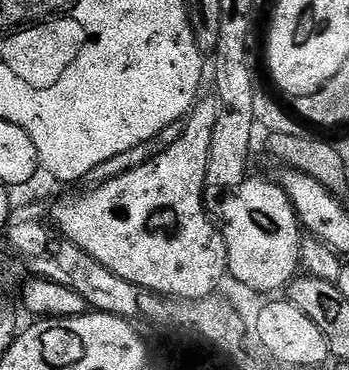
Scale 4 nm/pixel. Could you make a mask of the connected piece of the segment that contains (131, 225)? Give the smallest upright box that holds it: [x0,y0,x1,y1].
[53,97,228,299]

